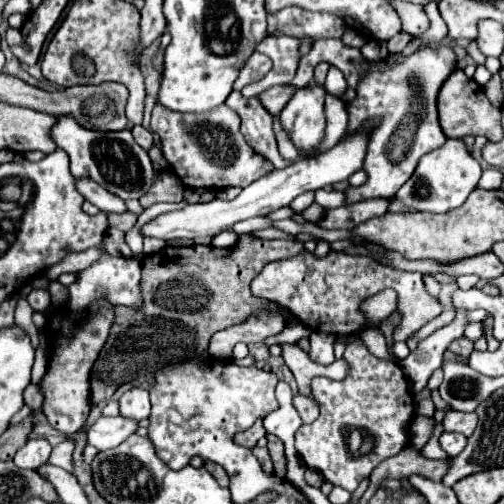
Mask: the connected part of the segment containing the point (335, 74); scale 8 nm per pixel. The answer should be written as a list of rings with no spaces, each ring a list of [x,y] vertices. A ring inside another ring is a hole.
[[[331,67],[331,69],[329,69],[329,73],[327,73],[327,77],[325,77],[323,89],[325,89],[329,95],[337,97],[337,99],[341,99],[343,93],[347,91],[347,81],[345,81],[343,73],[341,73],[337,67]]]

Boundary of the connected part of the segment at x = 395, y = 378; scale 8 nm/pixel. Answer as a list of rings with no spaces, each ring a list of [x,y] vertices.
[[[349,341],[343,359],[351,365],[347,379],[331,381],[315,377],[311,381],[311,393],[319,403],[321,415],[295,433],[295,447],[309,469],[319,471],[337,487],[355,491],[361,479],[369,477],[381,461],[407,447],[415,403],[401,367],[373,357],[363,341]]]

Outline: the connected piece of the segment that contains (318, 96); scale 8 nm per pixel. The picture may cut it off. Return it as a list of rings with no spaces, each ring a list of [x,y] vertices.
[[[321,87],[299,89],[279,119],[299,153],[317,153],[325,137],[325,91]]]

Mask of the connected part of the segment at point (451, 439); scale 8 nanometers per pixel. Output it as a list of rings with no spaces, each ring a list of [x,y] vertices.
[[[441,433],[441,437],[439,437],[439,445],[441,445],[441,449],[443,449],[443,451],[445,451],[449,457],[459,455],[459,453],[463,451],[465,443],[467,443],[467,437],[463,437],[463,435]]]

